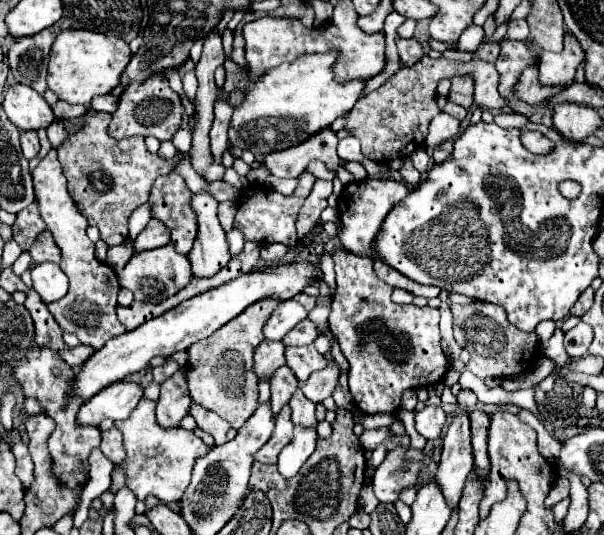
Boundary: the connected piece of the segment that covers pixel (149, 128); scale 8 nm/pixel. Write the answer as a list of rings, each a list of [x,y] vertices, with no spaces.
[[[153,73],[143,83],[129,83],[119,97],[119,107],[113,113],[109,133],[115,139],[131,137],[131,135],[153,135],[159,141],[171,141],[175,131],[181,127],[183,121],[183,101],[181,97],[169,87],[169,81],[163,73]]]

